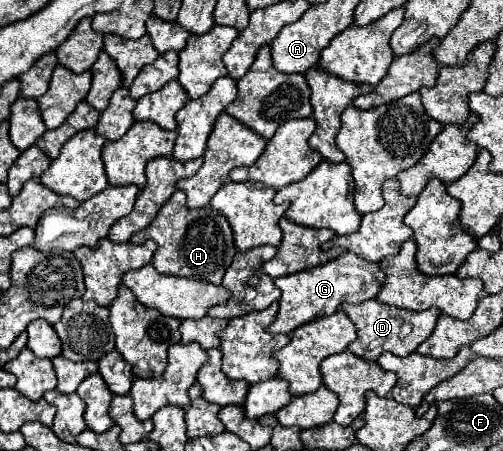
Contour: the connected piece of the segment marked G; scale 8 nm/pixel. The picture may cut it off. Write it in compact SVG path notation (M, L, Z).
M342 254L340 258L336 258L328 264L316 266L312 270L304 270L300 274L290 274L290 276L276 278L274 284L280 288L282 298L278 302L280 304L278 316L268 326L268 332L290 334L292 330L310 322L312 318L330 316L334 312L338 312L340 304L344 304L344 302L356 304L356 302L364 302L364 300L374 298L378 294L380 286L384 284L384 272L380 270L378 264L366 262L366 260L358 258L356 254Z

